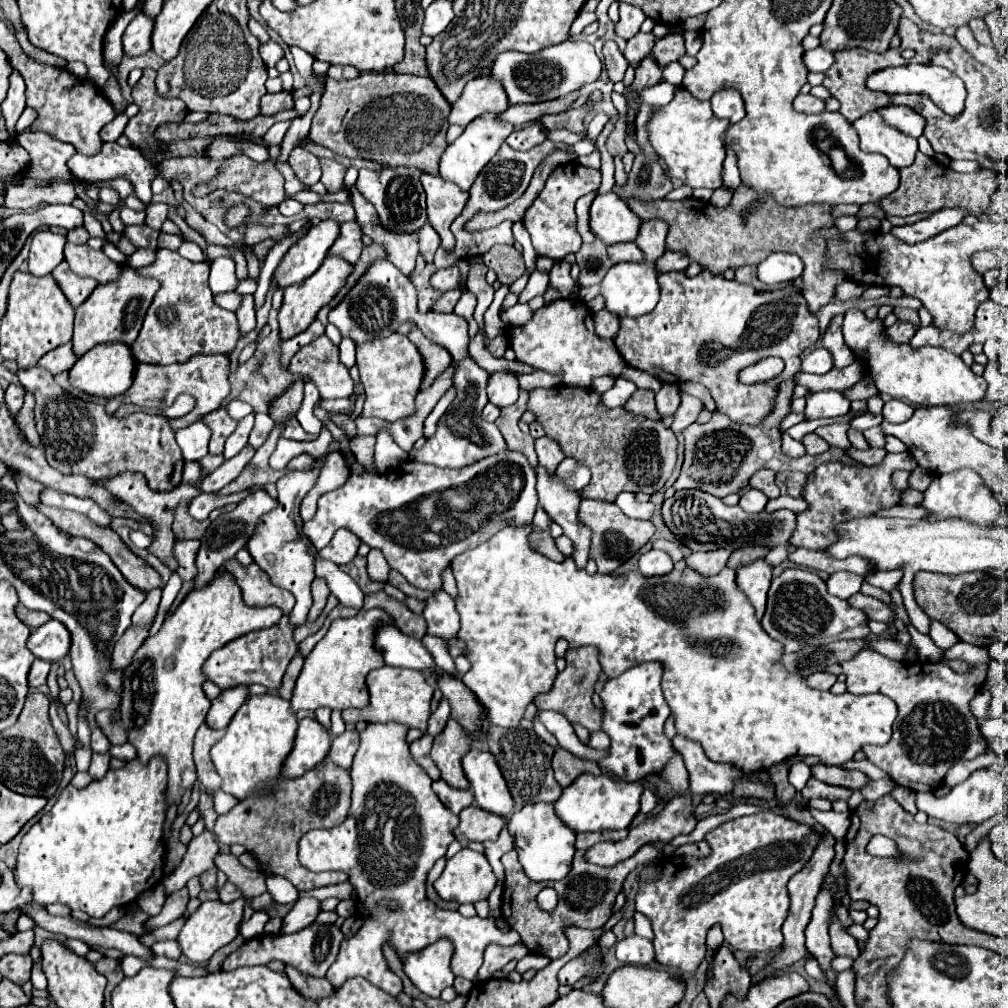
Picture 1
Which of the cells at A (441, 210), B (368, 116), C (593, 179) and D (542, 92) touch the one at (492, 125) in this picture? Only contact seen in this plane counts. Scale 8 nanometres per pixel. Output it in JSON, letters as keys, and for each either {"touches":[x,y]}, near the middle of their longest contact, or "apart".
{"A":{"touches":[453,182]},"B":{"touches":[439,158]},"C":"apart","D":"apart"}

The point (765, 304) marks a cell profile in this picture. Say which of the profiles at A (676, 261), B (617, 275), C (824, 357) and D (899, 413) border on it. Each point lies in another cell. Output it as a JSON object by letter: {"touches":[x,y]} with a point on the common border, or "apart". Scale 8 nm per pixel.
{"A":{"touches":[671,271]},"B":{"touches":[655,305]},"C":{"touches":[802,357]},"D":"apart"}

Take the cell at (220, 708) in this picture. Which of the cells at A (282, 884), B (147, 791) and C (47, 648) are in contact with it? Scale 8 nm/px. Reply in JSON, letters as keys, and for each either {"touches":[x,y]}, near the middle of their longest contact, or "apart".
{"A":"apart","B":"apart","C":"apart"}

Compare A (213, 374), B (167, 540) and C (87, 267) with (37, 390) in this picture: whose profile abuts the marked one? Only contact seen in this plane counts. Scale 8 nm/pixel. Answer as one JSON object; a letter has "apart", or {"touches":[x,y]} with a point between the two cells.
{"A":{"touches":[169,425]},"B":{"touches":[145,480]},"C":"apart"}

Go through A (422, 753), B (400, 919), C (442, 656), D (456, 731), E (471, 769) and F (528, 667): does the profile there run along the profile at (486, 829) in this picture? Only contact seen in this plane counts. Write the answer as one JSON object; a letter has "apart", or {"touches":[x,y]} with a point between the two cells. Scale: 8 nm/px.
{"A":"apart","B":{"touches":[455,827]},"C":"apart","D":"apart","E":{"touches":[490,811]},"F":"apart"}

